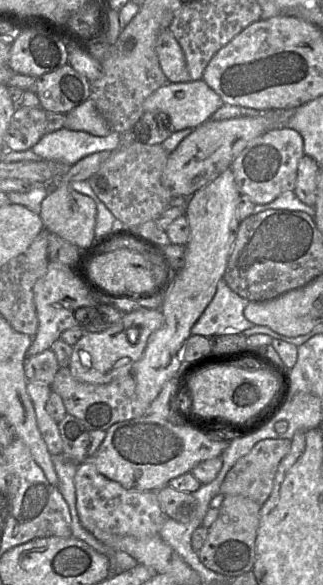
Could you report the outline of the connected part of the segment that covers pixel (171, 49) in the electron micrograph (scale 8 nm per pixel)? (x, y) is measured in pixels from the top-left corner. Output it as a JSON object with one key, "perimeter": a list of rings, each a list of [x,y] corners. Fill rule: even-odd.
{"perimeter":[[[169,28],[163,29],[158,35],[155,51],[160,67],[169,83],[191,80],[182,48]]]}

